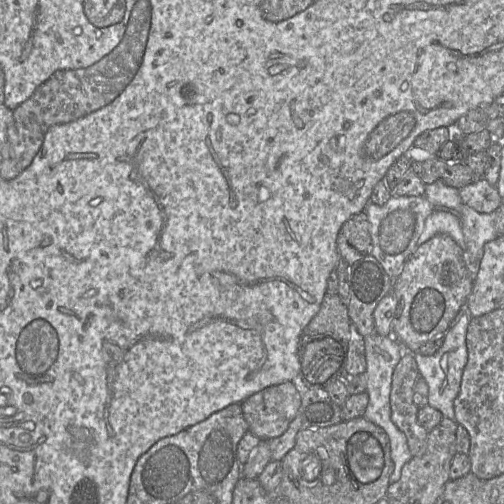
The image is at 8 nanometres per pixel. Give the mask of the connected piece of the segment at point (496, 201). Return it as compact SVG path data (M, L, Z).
M484 177L460 188L459 195L464 205L479 213L492 213L503 203L497 188Z

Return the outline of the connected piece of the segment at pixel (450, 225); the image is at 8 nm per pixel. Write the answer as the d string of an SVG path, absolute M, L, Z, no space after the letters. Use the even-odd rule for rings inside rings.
M435 209L426 219L422 234L418 239L418 246L437 234L449 235L465 250L465 239L459 216L443 209Z

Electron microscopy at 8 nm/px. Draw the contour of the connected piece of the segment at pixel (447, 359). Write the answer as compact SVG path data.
M464 308L458 314L456 320L444 334L441 348L432 356L423 356L418 352L413 353L420 378L428 385L428 405L441 412L443 417L454 420L454 400L457 397L463 370L467 363L468 352L466 346L466 333L470 321L470 314Z

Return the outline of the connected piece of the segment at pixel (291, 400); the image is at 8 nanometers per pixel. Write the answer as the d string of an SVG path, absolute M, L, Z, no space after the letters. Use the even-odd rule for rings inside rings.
M294 382L269 386L241 403L248 431L261 440L281 436L298 414L302 404Z

